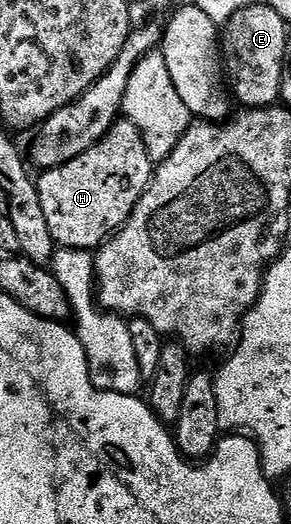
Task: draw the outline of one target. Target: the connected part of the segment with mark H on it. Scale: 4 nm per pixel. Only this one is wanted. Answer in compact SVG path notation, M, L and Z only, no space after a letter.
M122 117L110 126L110 132L92 149L80 153L80 157L72 157L72 161L64 165L43 170L39 174L42 176L37 176L36 186L40 206L44 208L44 221L48 221L48 233L52 233L55 244L59 248L71 247L77 251L89 252L101 247L109 236L130 220L130 214L150 184L154 169L155 164L148 157L144 137L140 137L140 129Z

